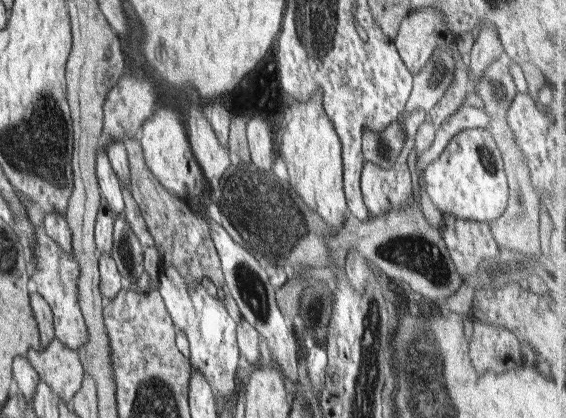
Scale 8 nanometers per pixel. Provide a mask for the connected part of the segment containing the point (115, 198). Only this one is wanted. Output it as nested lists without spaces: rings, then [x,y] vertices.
[[[100,146],[97,150],[97,158],[95,158],[96,177],[100,186],[101,198],[109,202],[109,206],[113,208],[113,215],[119,216],[124,214],[124,198],[122,194],[122,187],[111,168],[109,156],[105,146]]]

